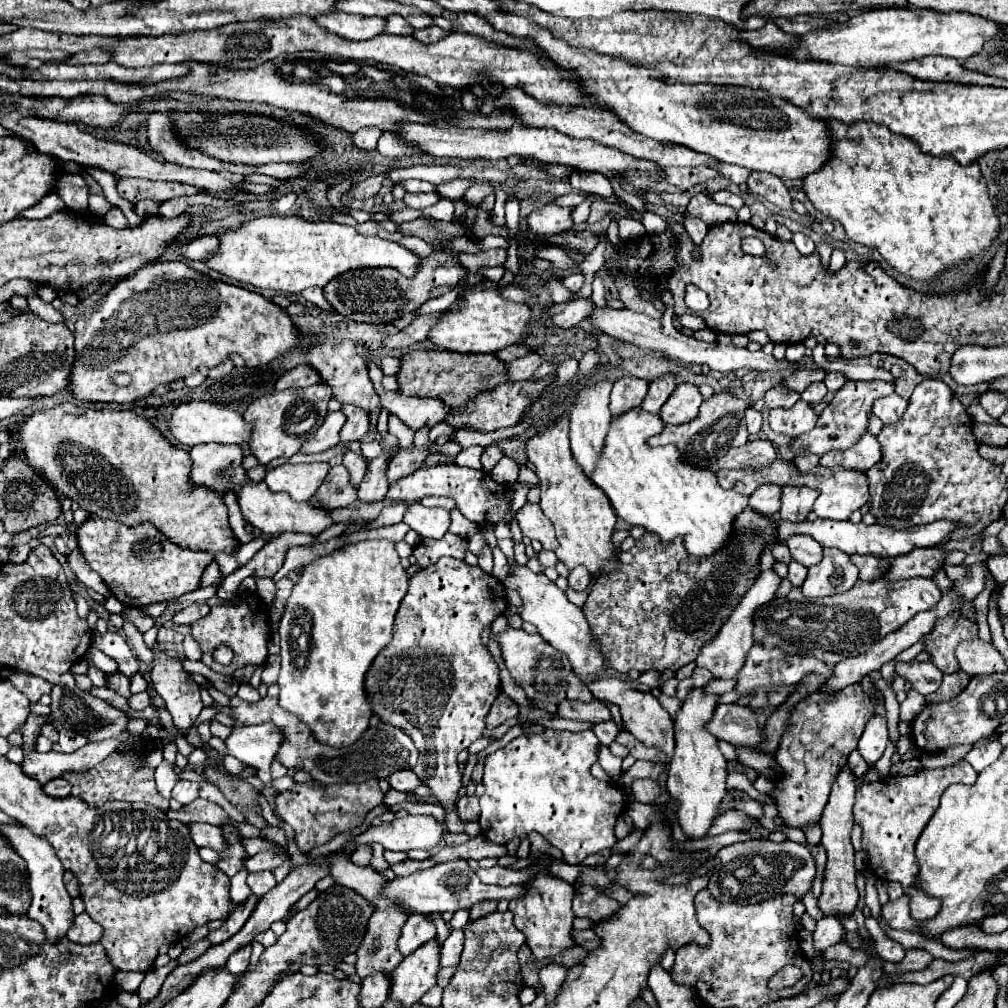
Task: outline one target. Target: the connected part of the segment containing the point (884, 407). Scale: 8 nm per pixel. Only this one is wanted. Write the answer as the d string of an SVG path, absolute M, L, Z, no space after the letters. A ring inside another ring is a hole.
M890 394L886 398L878 398L878 402L874 402L874 416L880 418L884 422L884 426L890 426L890 424L898 424L904 410L906 410L908 402L898 396L898 394Z

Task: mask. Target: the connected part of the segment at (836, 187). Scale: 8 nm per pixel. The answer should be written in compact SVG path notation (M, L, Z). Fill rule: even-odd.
M828 122L828 126L834 134L834 154L822 170L804 178L804 192L818 212L844 226L850 240L876 248L898 274L918 282L936 282L946 268L958 266L994 244L1000 234L1000 220L994 214L978 162L958 166L954 158L934 158L924 154L912 138L870 122L850 126Z

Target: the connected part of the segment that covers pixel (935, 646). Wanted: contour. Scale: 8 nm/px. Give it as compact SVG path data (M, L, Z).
M950 612L938 618L934 628L922 638L924 652L930 654L930 662L944 674L954 674L960 670L956 660L956 646L964 640L978 638L978 624L960 618L960 612Z

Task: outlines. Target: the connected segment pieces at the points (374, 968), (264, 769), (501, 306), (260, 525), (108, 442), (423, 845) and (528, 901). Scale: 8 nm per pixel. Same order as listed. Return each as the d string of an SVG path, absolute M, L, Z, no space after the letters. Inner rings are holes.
M392 908L392 910L376 910L368 922L368 932L356 950L356 974L366 978L370 974L382 972L388 974L402 962L402 954L398 954L396 940L400 930L406 922L406 914Z
M270 722L258 726L238 726L224 742L228 754L232 754L244 764L252 764L258 768L260 782L264 784L262 796L270 802L274 810L274 800L278 796L278 790L272 786L270 764L282 742L282 732L276 726L270 726Z
M482 290L464 294L466 302L462 308L448 308L440 322L430 330L428 338L442 350L462 354L488 354L508 348L528 338L532 310L526 304L510 302L498 296L498 290Z
M248 482L246 486L242 486L240 494L238 494L238 504L242 508L242 516L256 526L258 530L270 534L270 536L278 536L282 532L302 532L302 534L310 534L316 536L320 532L324 532L328 526L332 526L332 518L330 512L320 510L320 508L312 508L310 504L302 504L302 502L294 502L288 494L282 492L272 492L264 482Z
M60 402L50 410L40 410L28 416L18 430L18 442L30 466L40 470L60 494L76 502L88 514L116 520L126 526L152 522L166 538L182 548L204 550L210 554L236 550L238 542L230 530L228 510L222 498L206 492L206 488L190 486L188 452L172 446L148 418L136 414L134 410L92 410Z
M406 816L380 826L366 826L364 832L350 838L342 850L354 850L360 844L382 844L386 850L408 852L414 848L434 850L444 834L444 824L434 816Z
M540 872L532 882L526 892L526 896L510 902L510 912L514 914L514 926L526 936L526 944L530 946L532 954L538 960L552 958L562 954L564 950L576 946L572 938L572 922L576 914L572 912L572 898L576 896L574 888L560 880L550 876L548 872Z

